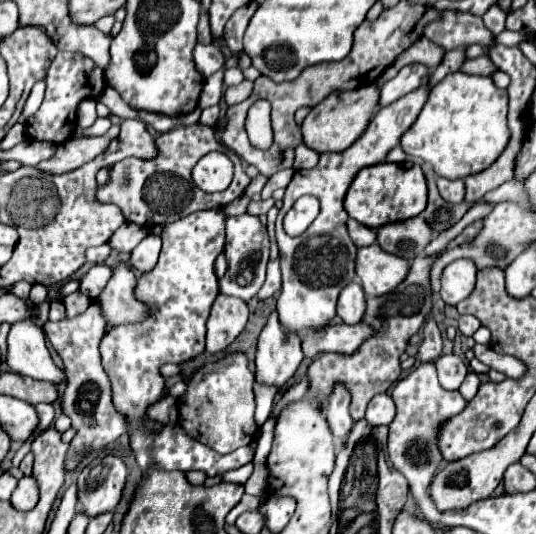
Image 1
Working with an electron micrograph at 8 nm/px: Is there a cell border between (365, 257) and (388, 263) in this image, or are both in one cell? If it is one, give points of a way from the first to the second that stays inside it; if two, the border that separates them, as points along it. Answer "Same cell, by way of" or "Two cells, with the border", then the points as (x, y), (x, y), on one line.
Same cell, by way of (377, 259)

